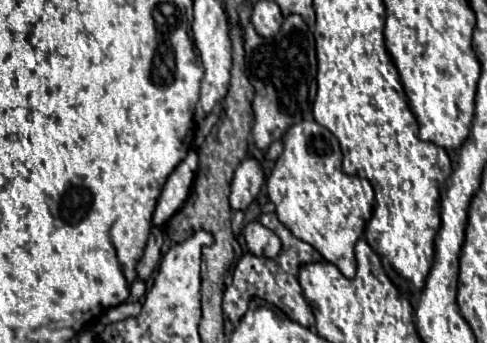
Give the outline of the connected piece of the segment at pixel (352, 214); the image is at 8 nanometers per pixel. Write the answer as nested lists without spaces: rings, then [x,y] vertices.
[[[302,121],[298,125],[292,125],[284,133],[284,151],[276,159],[276,165],[266,185],[268,197],[276,205],[276,215],[280,223],[286,225],[292,231],[292,235],[296,235],[300,241],[312,245],[328,263],[336,265],[344,277],[352,279],[356,275],[354,245],[358,243],[358,239],[364,237],[366,223],[372,217],[372,205],[366,201],[360,179],[356,175],[346,175],[342,171],[342,153],[338,139],[316,121]]]

